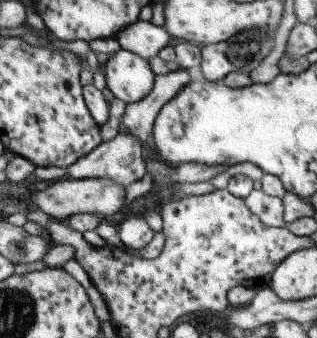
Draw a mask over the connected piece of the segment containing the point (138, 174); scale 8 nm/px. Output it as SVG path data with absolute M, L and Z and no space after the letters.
M120 131L113 140L101 143L91 154L70 166L68 174L69 178L74 179L109 179L124 187L129 186L145 178L147 174L145 160L143 160L143 141L133 133L127 134L125 131Z

